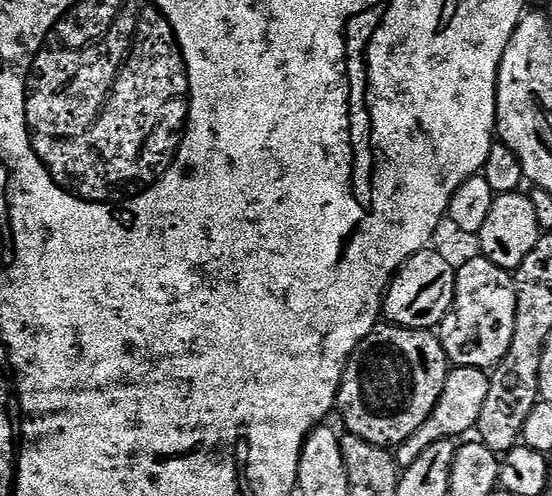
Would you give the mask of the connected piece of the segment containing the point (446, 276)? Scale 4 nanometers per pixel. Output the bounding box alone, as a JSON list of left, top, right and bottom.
[383,250,457,329]

